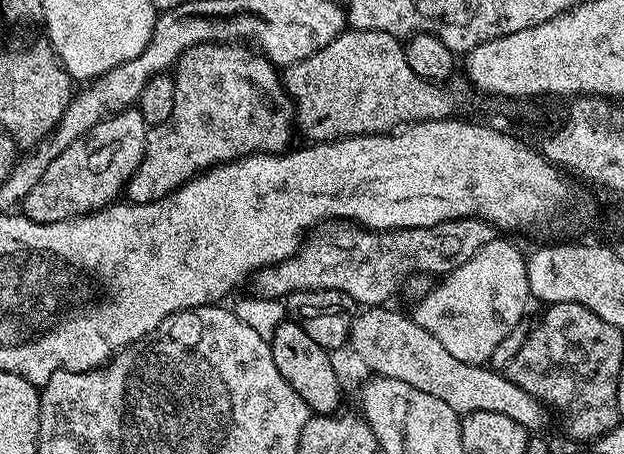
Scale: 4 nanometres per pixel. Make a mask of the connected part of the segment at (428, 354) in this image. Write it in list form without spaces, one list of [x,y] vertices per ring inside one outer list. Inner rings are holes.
[[[371,307],[361,310],[351,325],[349,348],[352,347],[361,363],[375,376],[403,381],[432,397],[438,397],[456,414],[470,412],[505,413],[530,433],[548,423],[549,410],[521,386],[515,385],[507,374],[489,366],[460,361],[453,357],[436,337],[411,319],[391,307]]]

